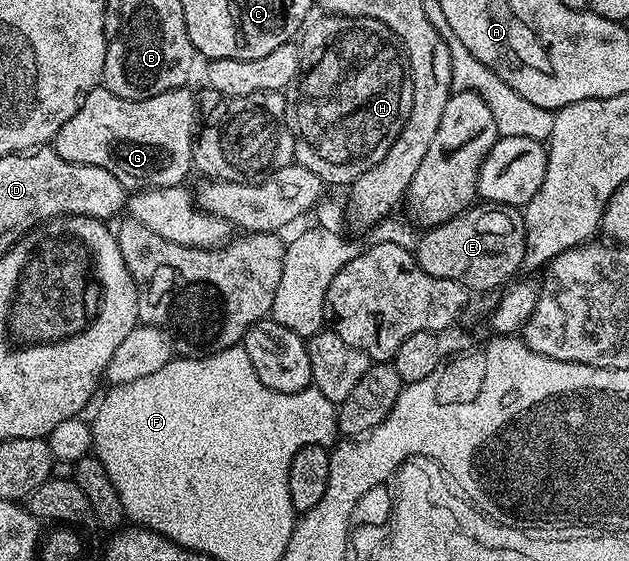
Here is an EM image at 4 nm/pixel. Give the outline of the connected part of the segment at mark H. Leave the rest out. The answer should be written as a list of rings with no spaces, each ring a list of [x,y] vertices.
[[[321,16],[318,22],[312,22],[310,21],[304,27],[299,38],[301,69],[295,83],[295,89],[292,91],[292,93],[294,92],[293,98],[291,94],[285,104],[285,119],[289,121],[289,131],[293,134],[293,157],[296,165],[315,172],[315,176],[319,176],[322,183],[345,182],[344,184],[352,184],[359,176],[363,176],[363,172],[367,172],[367,168],[375,168],[375,164],[379,164],[379,160],[383,160],[383,156],[387,156],[387,148],[391,148],[391,144],[395,144],[395,136],[399,136],[399,132],[403,132],[403,124],[407,124],[407,116],[411,112],[411,96],[413,95],[409,62],[405,58],[405,50],[401,47],[401,40],[395,37],[391,28],[387,28],[382,22],[377,22],[373,18],[363,18],[360,19],[359,24],[355,24],[352,18]]]

